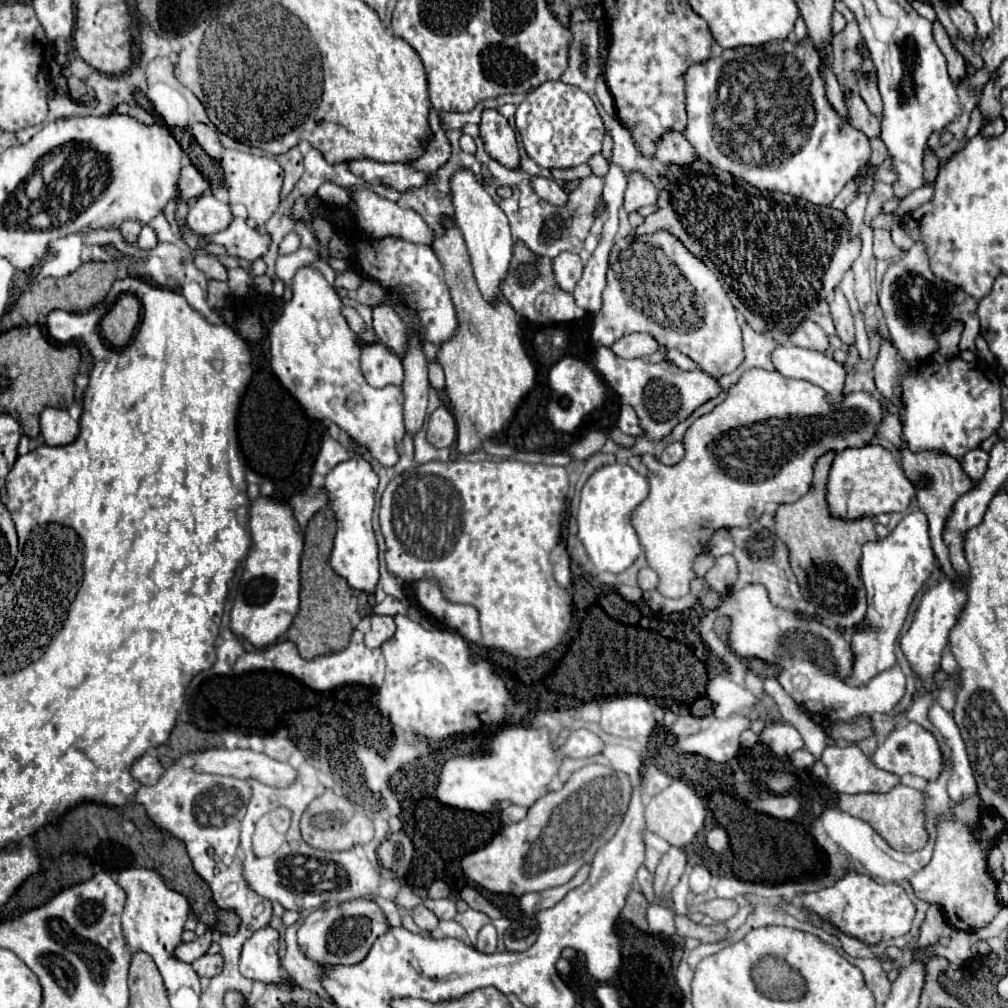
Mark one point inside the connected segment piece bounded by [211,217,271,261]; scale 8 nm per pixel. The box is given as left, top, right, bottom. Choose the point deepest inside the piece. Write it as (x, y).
(240, 240)

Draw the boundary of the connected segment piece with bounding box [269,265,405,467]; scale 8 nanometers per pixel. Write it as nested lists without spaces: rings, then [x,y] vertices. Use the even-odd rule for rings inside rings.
[[[313,265],[301,267],[293,277],[293,299],[285,305],[281,317],[269,331],[269,343],[271,343],[271,369],[277,375],[277,379],[283,383],[283,387],[301,403],[307,417],[323,421],[329,419],[337,423],[343,431],[351,435],[351,439],[357,445],[365,445],[371,455],[383,463],[385,467],[391,467],[397,463],[397,451],[395,445],[405,435],[405,423],[403,423],[403,393],[401,387],[387,385],[383,389],[375,389],[367,385],[365,377],[359,369],[359,337],[351,331],[347,319],[341,313],[343,303],[337,291],[325,281],[319,269]]]

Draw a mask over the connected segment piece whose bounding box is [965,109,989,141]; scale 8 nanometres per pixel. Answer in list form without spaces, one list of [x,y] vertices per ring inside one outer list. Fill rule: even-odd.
[[[975,109],[973,113],[971,113],[971,121],[969,121],[969,127],[967,127],[967,133],[965,133],[965,139],[969,141],[969,139],[973,139],[977,133],[979,133],[979,129],[983,127],[983,125],[987,125],[989,121],[987,119],[983,119],[981,117],[981,113]]]

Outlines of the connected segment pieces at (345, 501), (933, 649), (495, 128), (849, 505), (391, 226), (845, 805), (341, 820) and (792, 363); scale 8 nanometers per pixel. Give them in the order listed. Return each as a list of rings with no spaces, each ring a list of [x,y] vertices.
[[[361,455],[339,463],[325,479],[325,487],[331,497],[331,509],[335,511],[337,517],[337,535],[331,553],[331,567],[335,569],[335,573],[345,577],[353,589],[365,593],[375,591],[379,581],[377,539],[371,523],[377,485],[379,485],[379,477],[373,471],[373,465]]]
[[[947,577],[923,595],[911,629],[899,641],[901,651],[907,657],[907,661],[909,661],[909,665],[911,665],[917,679],[927,679],[929,675],[933,675],[939,669],[941,651],[947,645],[949,631],[957,623],[957,615],[959,615],[963,605],[965,605],[965,593]]]
[[[485,109],[481,115],[481,139],[485,145],[485,151],[499,161],[501,165],[515,169],[519,167],[519,153],[517,153],[517,141],[515,133],[509,127],[507,119],[497,109]]]
[[[867,443],[865,447],[849,447],[837,453],[827,483],[827,503],[831,505],[831,513],[847,519],[907,511],[915,495],[917,483],[905,477],[903,469],[893,459],[893,453],[879,443]]]
[[[365,187],[355,189],[353,201],[357,203],[357,225],[359,225],[359,229],[363,233],[371,235],[373,239],[399,237],[399,239],[405,239],[405,241],[411,241],[411,243],[431,243],[433,241],[433,235],[427,229],[425,221],[413,209],[403,209],[395,201],[387,201],[387,199],[379,197],[377,193],[365,189]]]
[[[895,785],[887,793],[857,793],[857,795],[839,795],[837,807],[861,817],[873,829],[897,851],[917,851],[923,849],[929,841],[927,829],[925,829],[925,793],[909,787],[909,785]]]
[[[325,791],[303,813],[301,833],[311,847],[339,851],[339,849],[349,849],[357,843],[369,843],[373,839],[373,821],[367,815],[359,813],[347,797],[339,797],[335,795],[335,791]]]
[[[781,345],[773,351],[773,365],[785,377],[807,379],[827,393],[831,405],[839,405],[845,399],[845,365],[833,361],[825,353],[815,353],[795,345]]]

